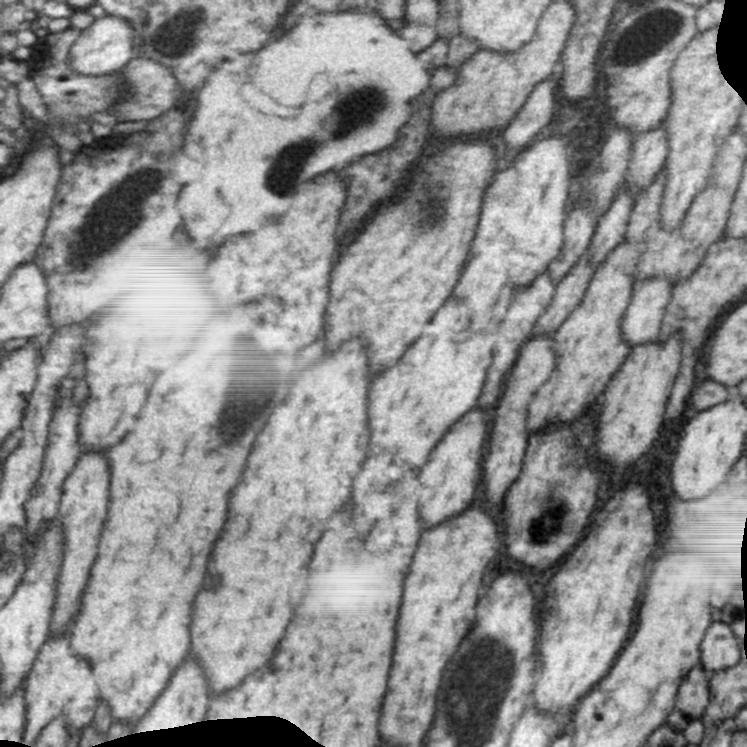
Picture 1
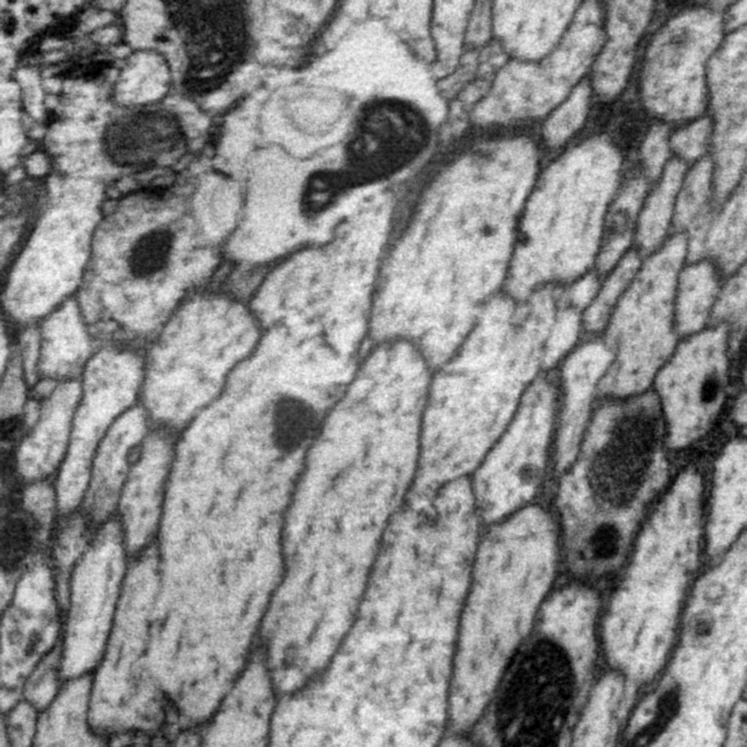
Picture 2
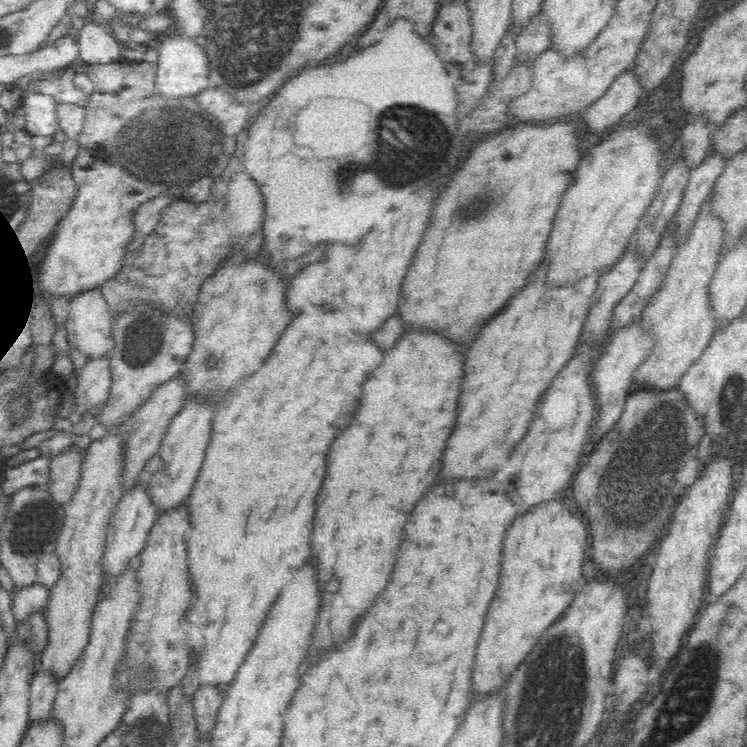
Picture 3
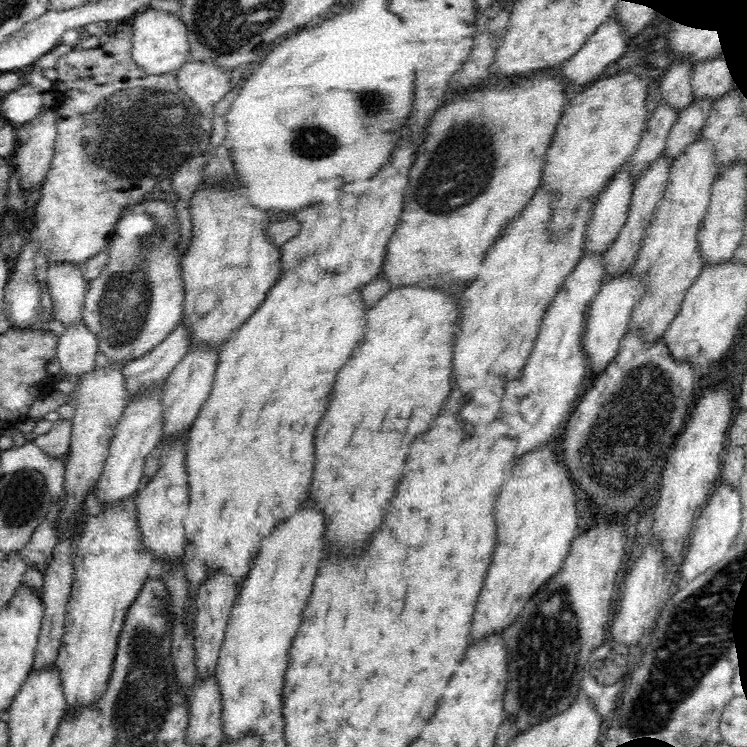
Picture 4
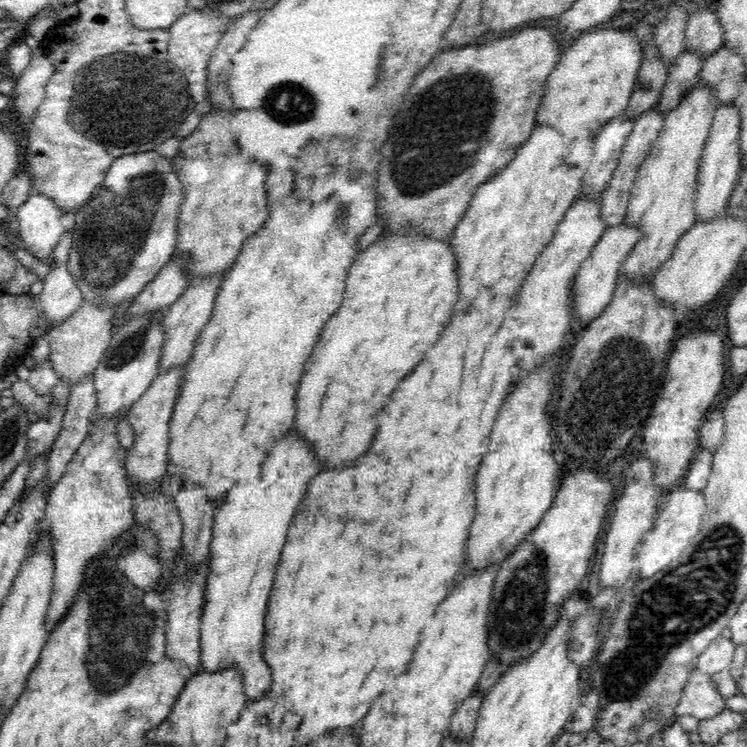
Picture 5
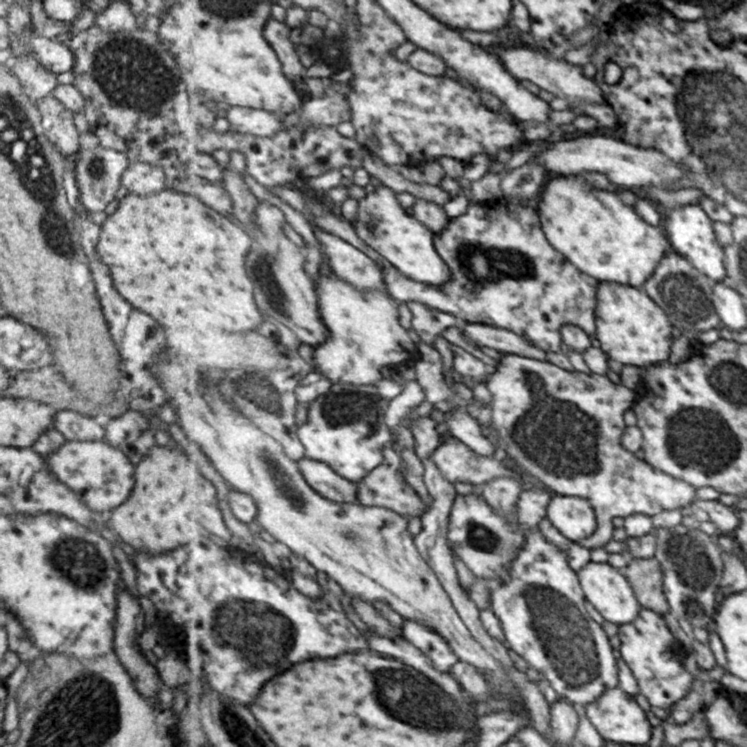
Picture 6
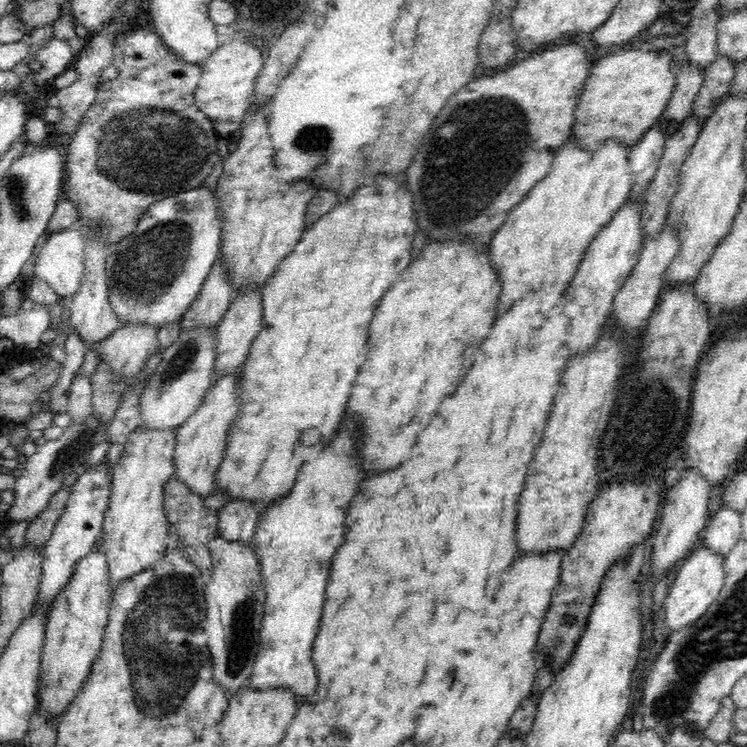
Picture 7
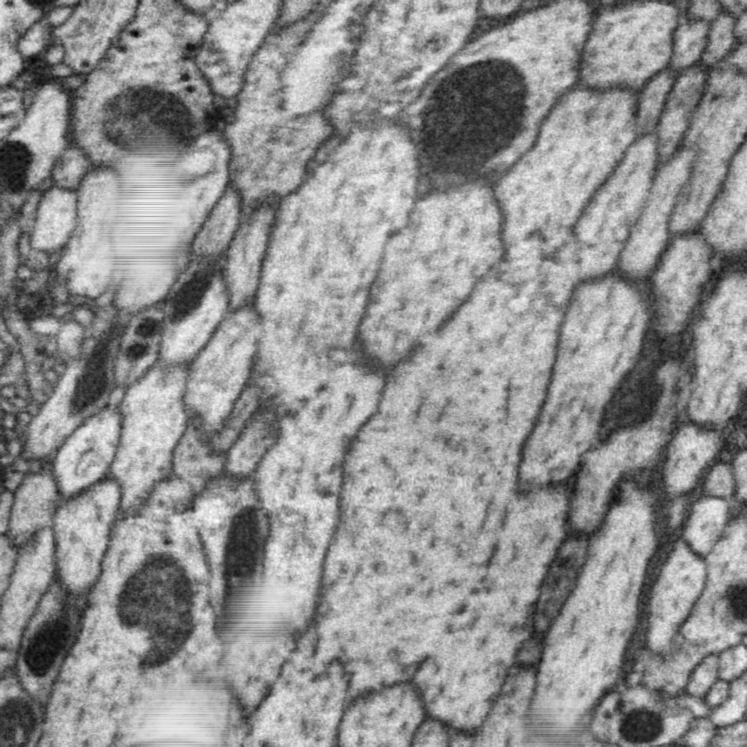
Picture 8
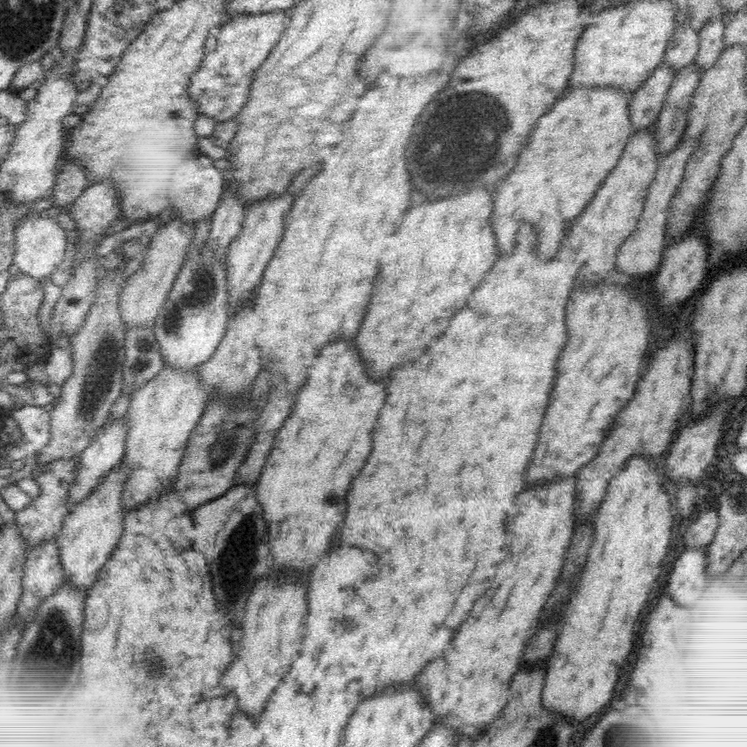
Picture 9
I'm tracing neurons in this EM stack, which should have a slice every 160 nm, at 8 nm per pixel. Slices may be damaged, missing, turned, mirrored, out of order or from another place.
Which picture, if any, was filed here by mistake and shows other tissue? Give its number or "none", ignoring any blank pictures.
6

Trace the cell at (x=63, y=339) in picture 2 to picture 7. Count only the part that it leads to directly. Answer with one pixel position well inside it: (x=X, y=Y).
(x=60, y=263)

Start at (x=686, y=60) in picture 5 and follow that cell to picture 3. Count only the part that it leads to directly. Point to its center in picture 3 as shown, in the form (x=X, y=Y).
(x=700, y=188)

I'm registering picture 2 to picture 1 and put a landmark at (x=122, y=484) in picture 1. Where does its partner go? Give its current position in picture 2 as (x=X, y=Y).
(x=166, y=535)

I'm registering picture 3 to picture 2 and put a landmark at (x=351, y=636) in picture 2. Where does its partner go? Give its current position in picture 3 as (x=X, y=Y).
(x=363, y=651)

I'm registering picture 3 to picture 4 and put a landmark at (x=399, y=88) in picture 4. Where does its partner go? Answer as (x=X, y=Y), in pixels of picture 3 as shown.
(x=428, y=105)

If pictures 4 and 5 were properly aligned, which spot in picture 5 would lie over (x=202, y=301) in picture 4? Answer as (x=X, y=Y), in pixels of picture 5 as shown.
(x=180, y=273)

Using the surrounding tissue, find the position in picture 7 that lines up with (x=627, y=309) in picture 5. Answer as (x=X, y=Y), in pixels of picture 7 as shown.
(x=656, y=350)

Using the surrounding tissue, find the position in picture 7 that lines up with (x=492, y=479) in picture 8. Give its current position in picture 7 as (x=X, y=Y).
(x=500, y=502)

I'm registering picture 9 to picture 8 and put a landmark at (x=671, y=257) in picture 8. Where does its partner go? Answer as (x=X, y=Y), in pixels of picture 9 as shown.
(x=657, y=290)

